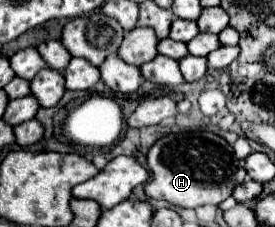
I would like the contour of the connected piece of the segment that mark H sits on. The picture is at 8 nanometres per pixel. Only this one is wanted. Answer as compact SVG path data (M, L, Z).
M202 129L164 135L150 147L146 161L152 173L152 179L144 185L146 195L150 199L164 199L176 207L188 209L220 205L246 177L246 171L236 159L232 147L220 135Z

